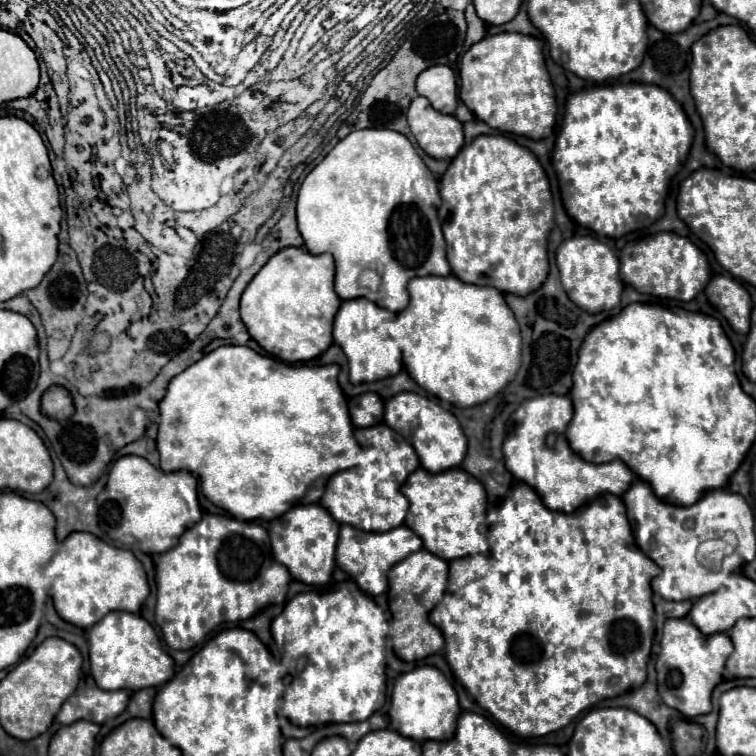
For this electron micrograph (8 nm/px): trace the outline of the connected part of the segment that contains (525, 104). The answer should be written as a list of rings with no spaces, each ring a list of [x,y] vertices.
[[[509,31],[487,35],[461,59],[461,101],[477,119],[485,121],[493,129],[531,139],[549,137],[557,105],[541,49],[543,43],[531,35]]]

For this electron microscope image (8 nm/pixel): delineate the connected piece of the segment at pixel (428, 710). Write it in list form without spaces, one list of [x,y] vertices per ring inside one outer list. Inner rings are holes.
[[[421,665],[409,673],[401,673],[395,679],[389,717],[391,717],[391,729],[399,731],[401,735],[415,741],[451,739],[459,713],[461,707],[457,701],[457,693],[437,667]]]

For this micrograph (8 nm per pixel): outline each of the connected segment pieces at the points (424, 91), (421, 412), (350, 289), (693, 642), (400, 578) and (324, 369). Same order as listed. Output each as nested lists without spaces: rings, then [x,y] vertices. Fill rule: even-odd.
[[[433,65],[417,77],[417,93],[427,97],[429,103],[447,115],[457,107],[457,79],[447,65]]]
[[[411,391],[397,393],[385,403],[385,423],[415,447],[421,467],[425,467],[427,471],[439,473],[451,467],[459,467],[465,457],[467,439],[457,417],[451,411],[443,409],[439,403],[431,401],[429,397]]]
[[[359,129],[359,131],[349,133],[345,139],[341,139],[331,149],[331,153],[303,179],[303,183],[299,187],[299,195],[297,195],[297,223],[299,223],[299,231],[305,239],[305,249],[309,253],[313,253],[313,255],[331,253],[333,255],[335,267],[337,267],[337,271],[335,271],[335,291],[341,299],[365,297],[365,299],[373,299],[373,303],[377,303],[379,307],[385,307],[385,309],[397,313],[397,311],[403,311],[409,303],[409,293],[407,293],[409,279],[421,277],[421,275],[449,275],[451,273],[447,257],[445,257],[445,239],[443,239],[443,233],[441,233],[441,225],[437,221],[439,205],[441,205],[441,197],[439,197],[439,189],[437,189],[437,179],[433,177],[429,167],[423,163],[423,159],[417,155],[415,147],[411,145],[411,141],[405,135],[401,135],[397,131],[391,131],[391,129]],[[367,269],[373,269],[381,277],[381,285],[379,285],[377,291],[371,291],[371,289],[361,287],[357,283],[359,275]]]
[[[687,617],[667,619],[663,627],[661,653],[657,657],[657,687],[663,703],[677,709],[685,717],[697,717],[711,711],[713,687],[723,677],[725,659],[731,655],[733,643],[727,633],[703,635]]]
[[[421,549],[389,569],[389,609],[395,655],[403,661],[419,661],[443,649],[441,631],[429,623],[429,613],[447,590],[447,561]]]
[[[217,347],[175,375],[159,403],[159,411],[163,409],[157,435],[161,470],[191,473],[197,479],[201,517],[202,511],[216,515],[227,511],[235,519],[273,521],[297,503],[317,503],[333,473],[371,465],[381,453],[377,445],[357,443],[347,397],[337,383],[337,375],[339,365],[289,365],[275,357],[259,355],[249,347]]]

